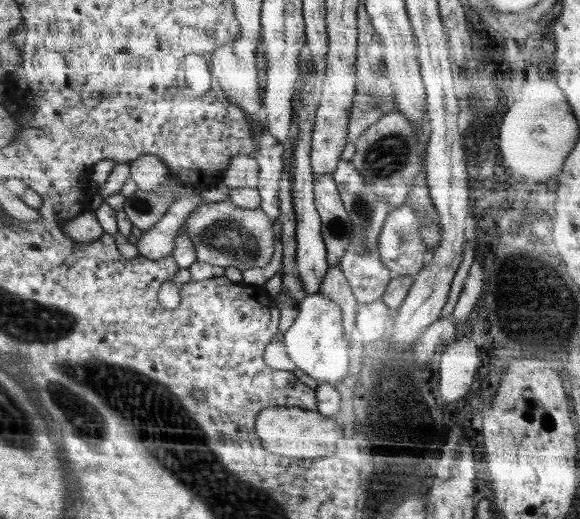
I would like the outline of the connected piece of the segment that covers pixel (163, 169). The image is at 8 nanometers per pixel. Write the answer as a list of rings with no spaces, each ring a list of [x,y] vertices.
[[[144,154],[129,162],[129,169],[129,177],[144,192],[151,190],[157,192],[161,184],[170,177],[168,167],[158,157],[151,154]]]

